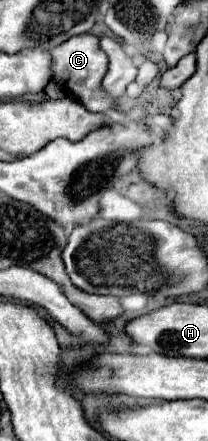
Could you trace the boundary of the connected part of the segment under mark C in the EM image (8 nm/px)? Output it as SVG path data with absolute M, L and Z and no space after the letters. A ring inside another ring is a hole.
M81 34L65 40L65 44L51 50L51 70L53 80L63 88L63 92L73 92L73 96L89 110L89 112L109 112L117 110L117 100L105 94L101 80L107 74L108 57L101 46L99 38L93 34Z

